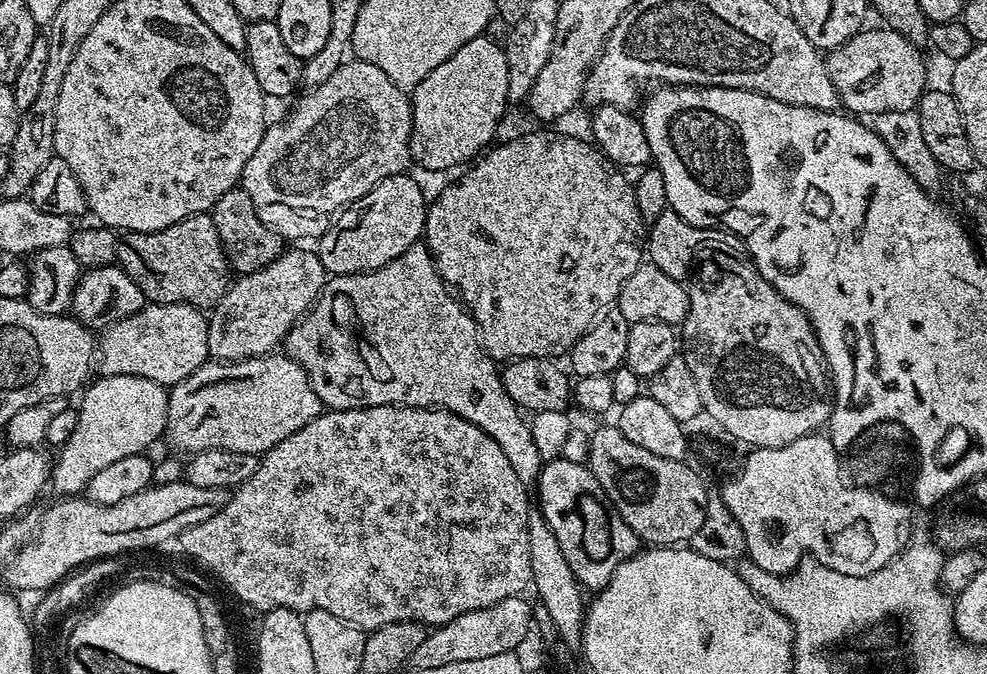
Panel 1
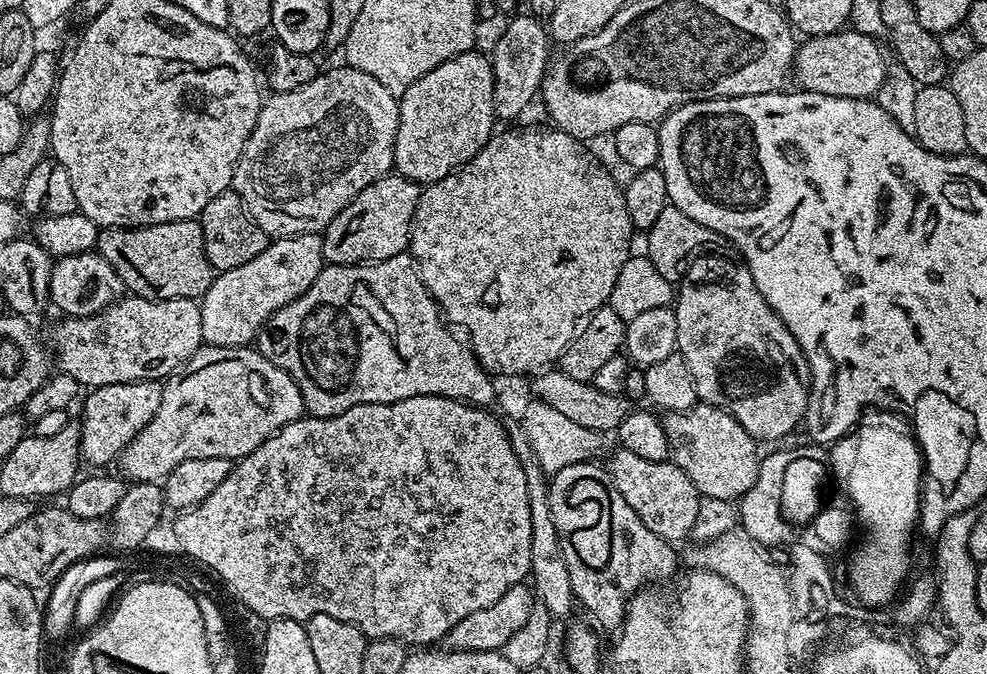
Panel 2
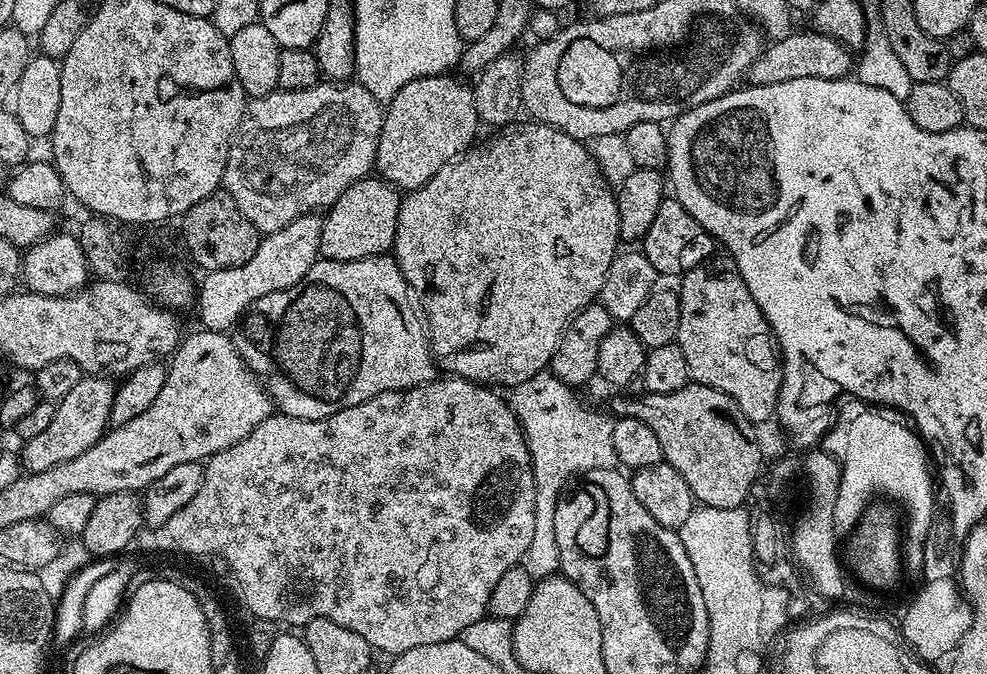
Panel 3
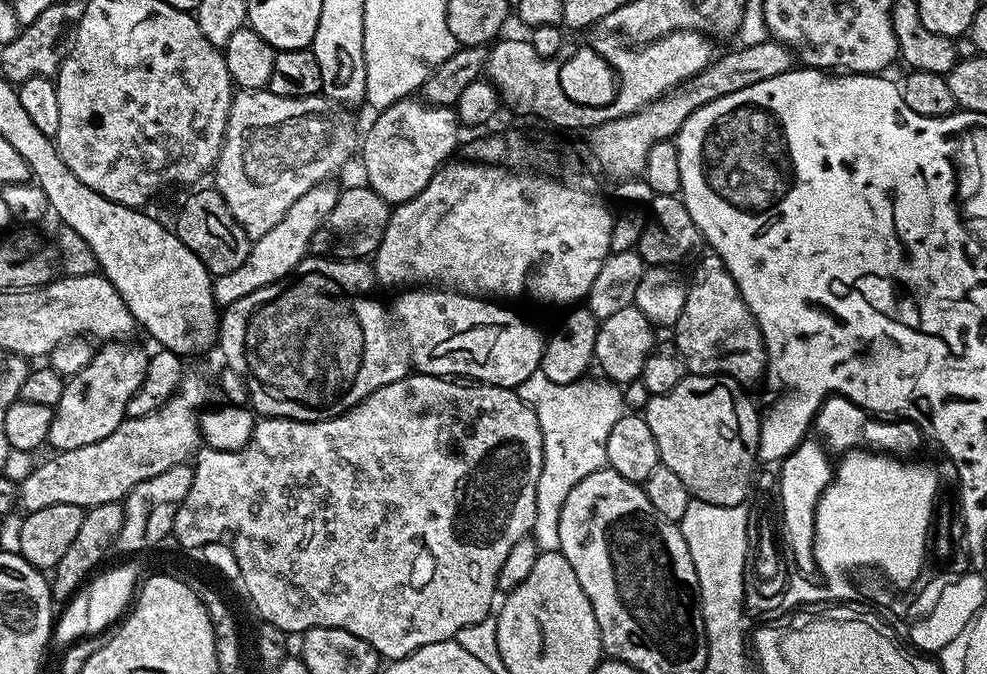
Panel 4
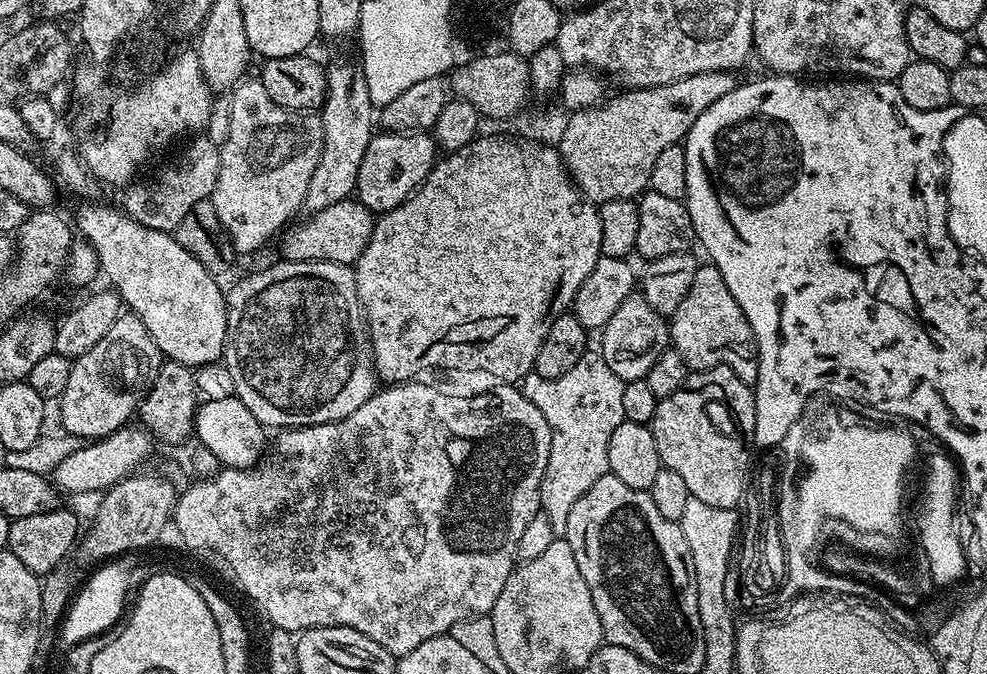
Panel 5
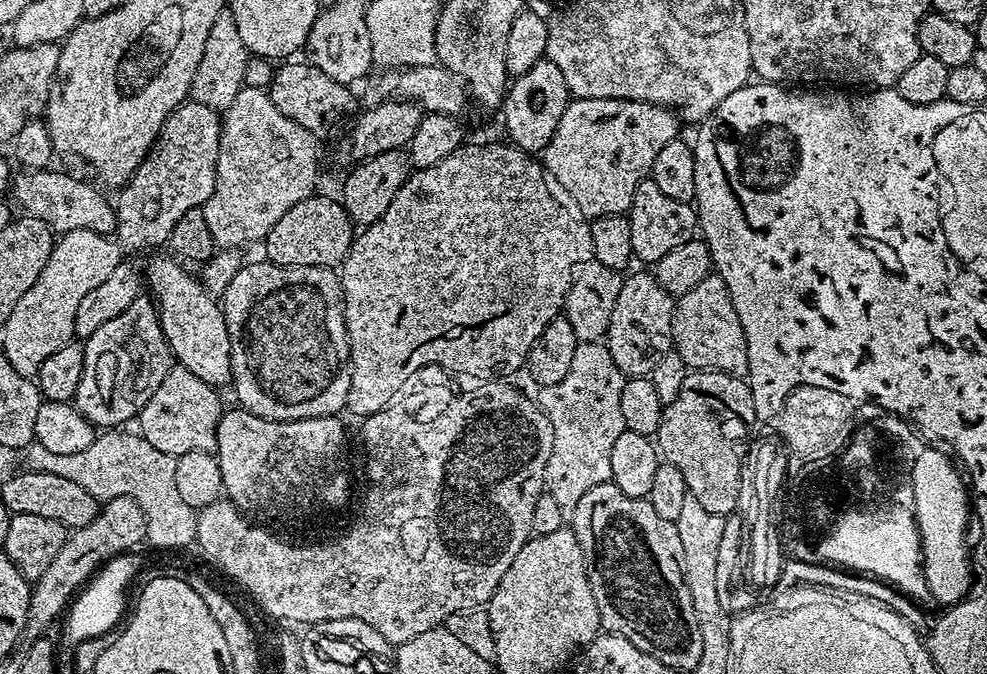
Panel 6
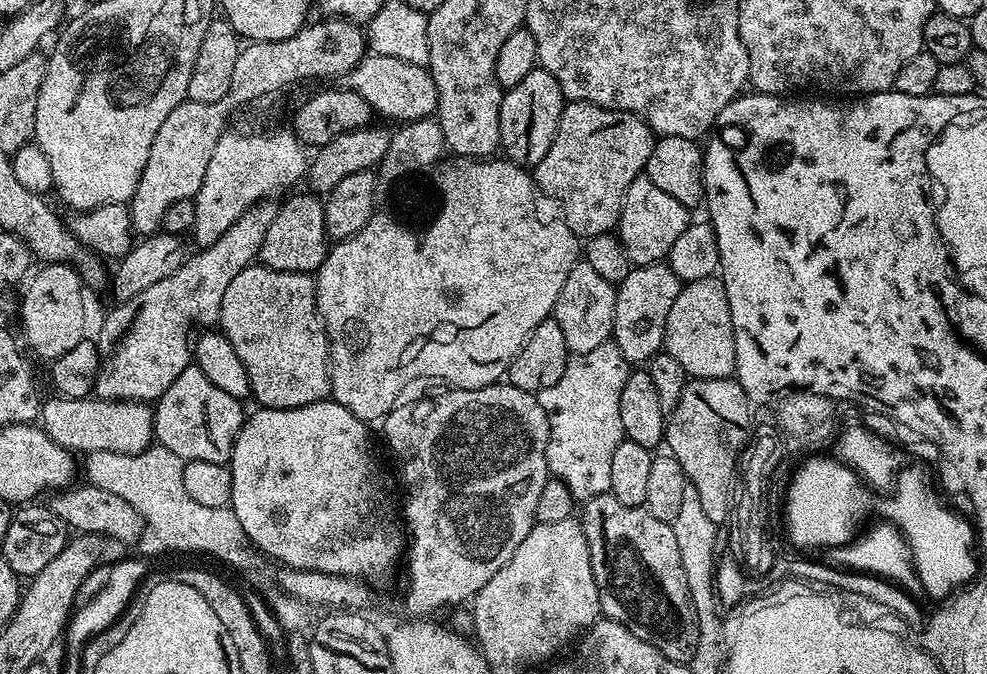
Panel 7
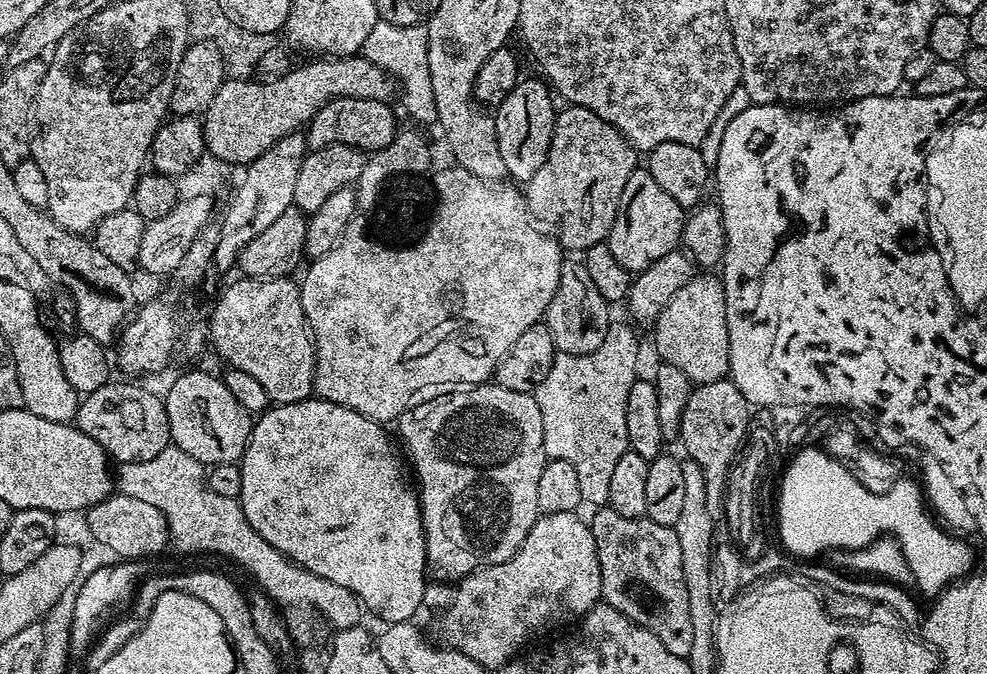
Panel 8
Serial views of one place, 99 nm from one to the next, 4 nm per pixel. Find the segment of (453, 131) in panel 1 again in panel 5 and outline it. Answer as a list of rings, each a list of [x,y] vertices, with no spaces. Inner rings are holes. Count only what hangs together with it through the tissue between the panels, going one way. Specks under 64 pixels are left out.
[[[377,131],[366,146],[366,154],[362,154],[362,166],[356,179],[355,199],[373,214],[394,210],[424,183],[437,159],[438,145],[427,131],[411,134]]]

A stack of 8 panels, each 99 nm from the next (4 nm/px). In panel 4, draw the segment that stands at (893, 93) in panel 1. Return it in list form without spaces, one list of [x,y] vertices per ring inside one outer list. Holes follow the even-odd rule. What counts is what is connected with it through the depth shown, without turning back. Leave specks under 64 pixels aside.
[[[771,38],[758,46],[733,48],[733,52],[728,52],[725,56],[717,55],[711,64],[694,74],[694,78],[682,82],[642,110],[629,116],[614,118],[591,129],[587,133],[588,144],[592,147],[592,156],[600,163],[601,170],[609,172],[616,182],[639,177],[646,166],[646,154],[650,152],[650,146],[654,146],[654,142],[659,140],[673,139],[680,131],[682,122],[686,122],[686,118],[690,118],[694,110],[718,98],[726,98],[726,94],[734,94],[734,90],[746,90],[746,86],[754,86],[754,82],[778,78],[778,74],[791,72],[794,67],[792,51]]]

